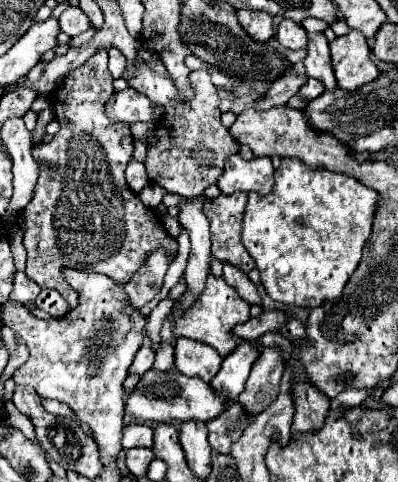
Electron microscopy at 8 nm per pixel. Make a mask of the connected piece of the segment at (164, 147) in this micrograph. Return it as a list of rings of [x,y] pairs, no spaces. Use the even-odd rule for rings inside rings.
[[[138,56],[138,74],[128,82],[138,92],[146,94],[152,102],[162,104],[166,114],[160,124],[156,124],[156,138],[158,142],[148,148],[146,156],[146,170],[148,178],[162,186],[166,192],[174,192],[186,198],[202,196],[202,192],[216,184],[222,176],[224,158],[238,152],[236,140],[228,134],[228,130],[220,122],[220,98],[216,86],[210,82],[208,70],[194,70],[190,72],[190,84],[194,90],[192,100],[180,100],[180,92],[176,92],[170,78],[152,72],[144,60]],[[212,162],[212,164],[204,164]]]

